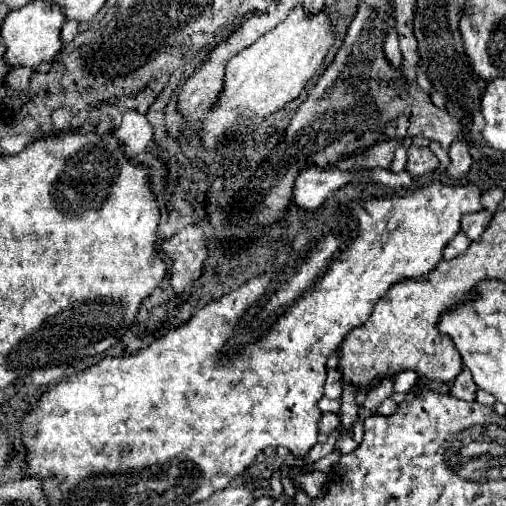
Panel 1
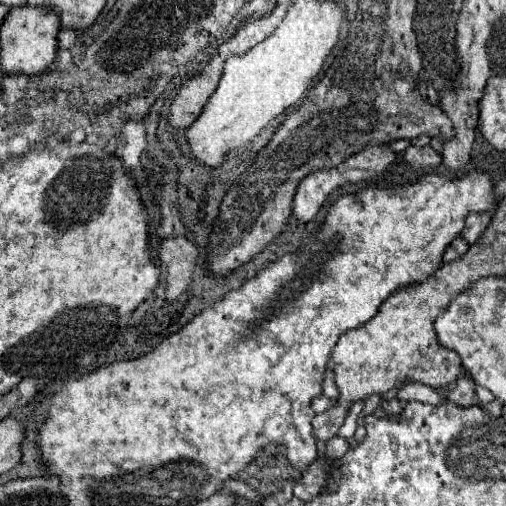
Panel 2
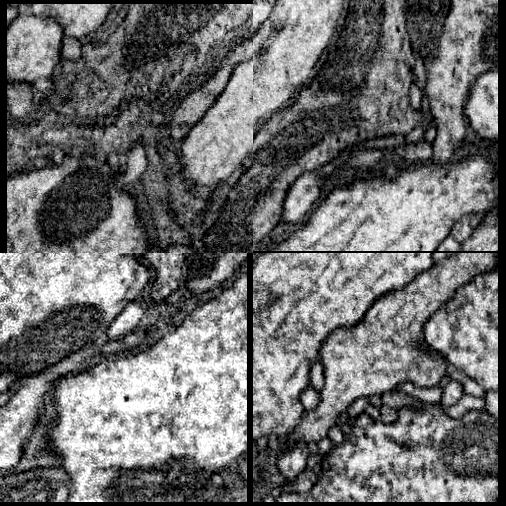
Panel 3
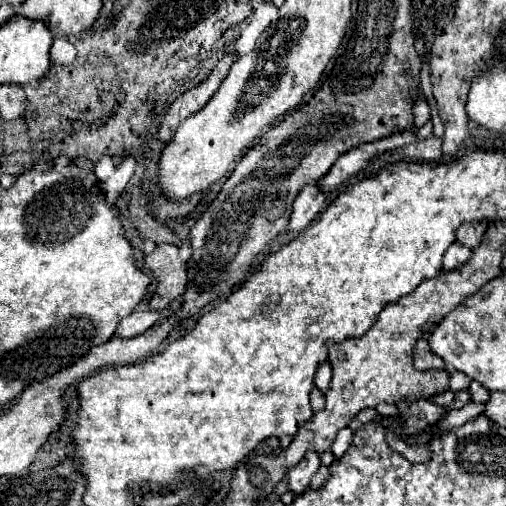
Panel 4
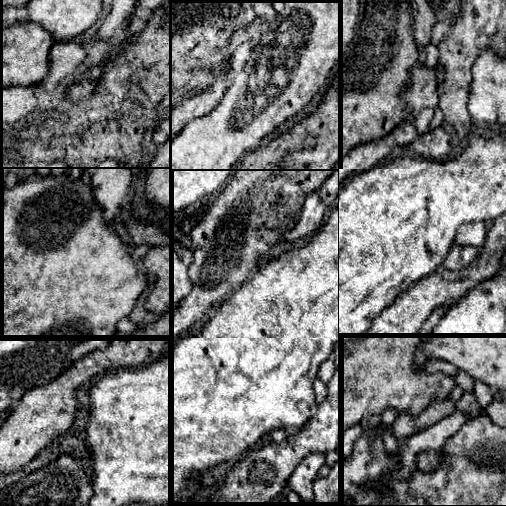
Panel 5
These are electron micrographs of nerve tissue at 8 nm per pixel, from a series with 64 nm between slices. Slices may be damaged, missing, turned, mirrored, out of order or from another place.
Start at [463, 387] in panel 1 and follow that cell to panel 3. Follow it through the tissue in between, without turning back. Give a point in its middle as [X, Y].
[454, 391]

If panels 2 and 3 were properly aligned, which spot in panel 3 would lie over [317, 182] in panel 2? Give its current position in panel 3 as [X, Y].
[309, 180]

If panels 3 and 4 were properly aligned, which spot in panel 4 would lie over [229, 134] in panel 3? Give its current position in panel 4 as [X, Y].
[222, 131]

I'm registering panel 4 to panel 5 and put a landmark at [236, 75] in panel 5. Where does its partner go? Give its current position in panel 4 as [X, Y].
[234, 73]

